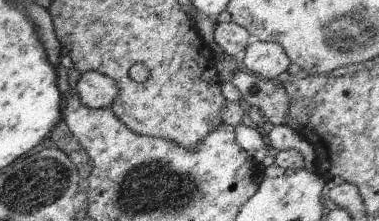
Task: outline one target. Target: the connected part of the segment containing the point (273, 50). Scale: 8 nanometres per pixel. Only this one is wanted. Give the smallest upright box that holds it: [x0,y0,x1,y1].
[240,39,291,81]

